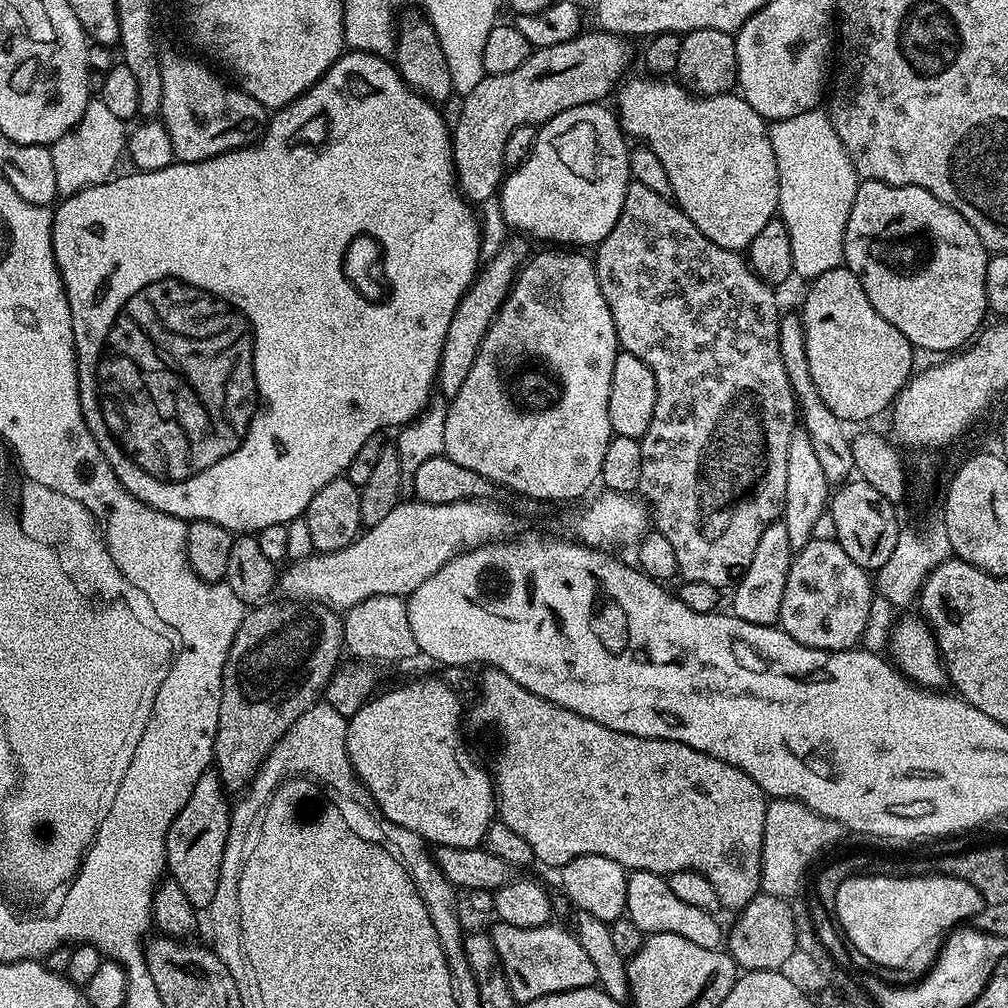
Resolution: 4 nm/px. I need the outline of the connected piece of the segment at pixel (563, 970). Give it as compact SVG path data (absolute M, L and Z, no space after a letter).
M497 920L492 924L488 933L518 1004L527 1004L552 993L593 987L597 983L594 962L571 931L564 932L555 924L536 928L514 927Z

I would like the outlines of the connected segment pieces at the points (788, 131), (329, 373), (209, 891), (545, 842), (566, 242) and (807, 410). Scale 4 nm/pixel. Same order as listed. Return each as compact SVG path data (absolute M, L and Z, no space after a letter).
M827 111L803 112L769 127L780 179L779 219L790 230L794 272L804 282L844 264L844 231L854 206L858 177Z
M345 51L326 70L324 77L314 86L310 86L304 95L284 108L277 108L271 113L268 126L259 141L246 148L234 148L231 152L223 152L202 162L182 164L173 162L153 172L137 170L128 176L116 176L105 184L92 185L80 190L76 195L59 201L52 218L52 249L56 255L56 265L60 267L60 277L64 280L64 289L68 292L70 302L70 318L74 326L74 342L76 343L76 365L80 379L80 405L86 418L88 428L94 434L102 454L110 462L114 474L122 482L122 486L134 498L146 502L154 510L162 510L174 518L191 522L205 520L218 522L218 526L227 528L233 534L255 534L266 526L288 524L299 520L310 506L310 498L322 486L345 475L354 454L362 447L362 442L376 432L384 432L393 428L411 424L428 405L428 399L434 395L436 371L440 368L440 355L444 339L450 326L450 318L454 318L454 310L460 299L472 287L472 281L478 275L480 260L480 224L472 217L473 205L464 199L460 186L456 183L456 163L452 160L452 133L450 124L444 121L437 105L420 96L402 77L400 70L391 59L375 56L372 52Z
M209 770L200 775L186 806L176 815L170 826L166 838L166 868L171 880L182 886L194 909L205 910L210 902L214 902L218 874L222 870L222 850L226 850L231 817L229 793L219 775Z
M488 668L485 671L484 681L478 684L480 701L472 708L472 720L480 727L480 736L488 743L492 751L492 760L496 763L494 771L494 791L498 797L498 816L503 824L510 826L534 850L536 860L546 867L559 870L566 862L579 856L601 856L618 862L625 870L632 872L654 872L657 876L667 877L670 872L690 870L701 872L714 886L721 905L725 909L739 910L761 891L762 862L764 858L764 827L766 826L766 810L768 800L766 794L742 770L722 762L705 752L694 750L682 742L673 740L651 740L634 734L622 734L618 730L610 730L606 726L598 726L598 722L590 722L590 718L582 718L570 710L557 704L546 702L546 698L538 698L538 694L530 694L518 682L514 682L498 668Z
M600 102L574 106L546 121L537 131L532 153L519 168L505 175L498 193L500 212L510 227L520 231L517 233L528 238L537 236L540 240L553 240L556 246L599 246L606 234L614 230L614 222L618 222L618 214L622 214L622 202L626 202L630 183L630 144L627 144L626 133L613 109L604 107L608 106Z
M788 314L781 315L780 318L780 349L782 350L782 362L786 366L786 374L788 381L792 386L792 392L798 405L799 417L803 417L802 427L806 434L810 434L810 442L814 446L814 454L818 457L818 463L822 465L822 471L826 474L829 485L839 486L853 475L854 469L857 467L858 461L852 456L852 441L849 433L844 433L846 428L845 421L839 420L834 412L826 406L826 402L822 402L822 398L818 394L818 390L814 386L814 378L810 378L810 362L806 362L806 338L804 337L804 324L799 315Z

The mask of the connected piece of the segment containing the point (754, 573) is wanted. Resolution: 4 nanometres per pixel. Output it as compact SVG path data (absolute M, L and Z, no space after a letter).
M782 522L766 526L762 538L752 555L750 566L744 572L744 577L734 585L731 611L738 618L755 624L775 625L782 610L782 594L786 590L786 578L790 574L790 566L794 549L790 542L788 527Z

